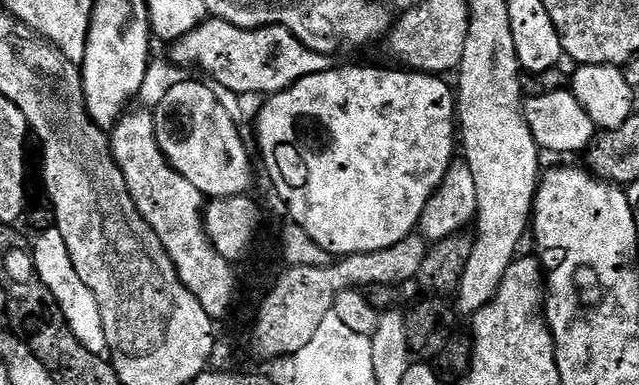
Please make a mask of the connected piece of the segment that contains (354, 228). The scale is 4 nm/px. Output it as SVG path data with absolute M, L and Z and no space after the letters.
M342 66L339 70L331 68L319 74L304 76L304 80L292 84L288 89L269 95L258 114L258 146L262 149L262 162L279 196L286 201L287 212L294 217L291 218L293 225L304 228L310 239L332 256L380 252L411 237L418 230L418 222L428 200L440 188L444 176L456 162L456 94L451 83L449 86L445 77L436 74L411 72L406 68L394 69L398 70L377 70L374 66Z

